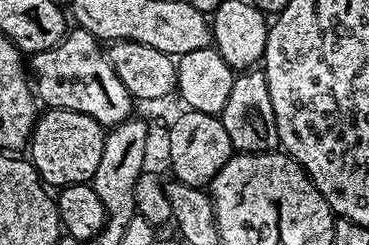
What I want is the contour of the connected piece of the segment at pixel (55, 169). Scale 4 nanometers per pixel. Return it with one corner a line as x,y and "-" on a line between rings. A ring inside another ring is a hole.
48,108
39,113
26,152
45,185
59,190
68,184
87,184
94,178
98,162
102,162
105,135
104,125
86,114
65,108

